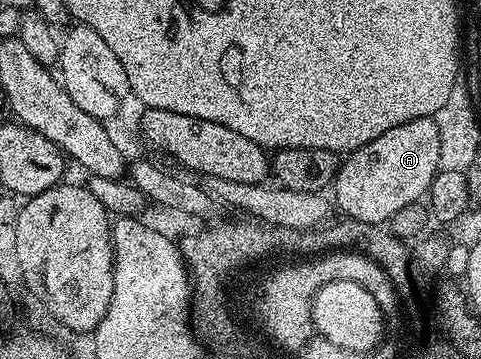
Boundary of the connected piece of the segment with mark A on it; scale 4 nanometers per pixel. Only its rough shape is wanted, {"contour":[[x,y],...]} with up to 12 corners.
{"contour":[[433,117],[344,156],[336,210],[388,224],[438,173]]}

